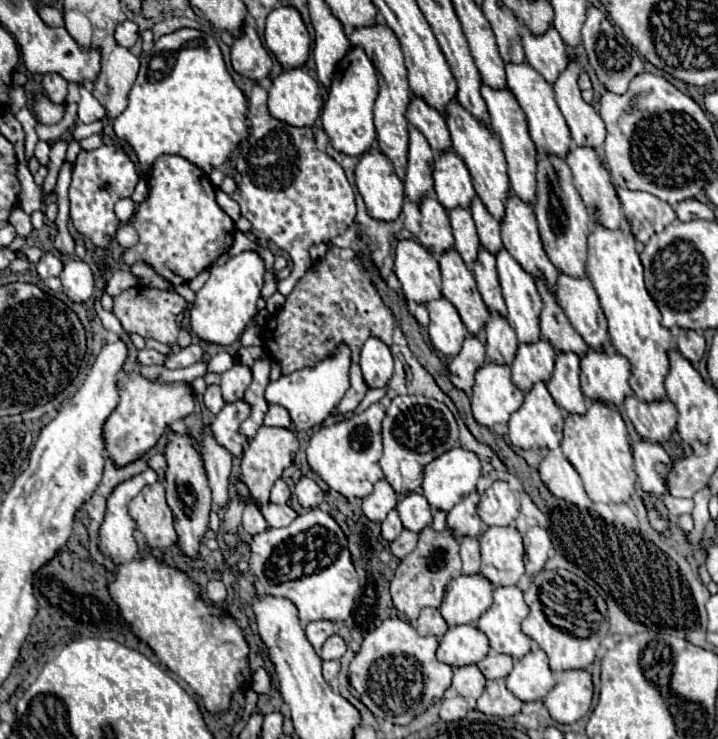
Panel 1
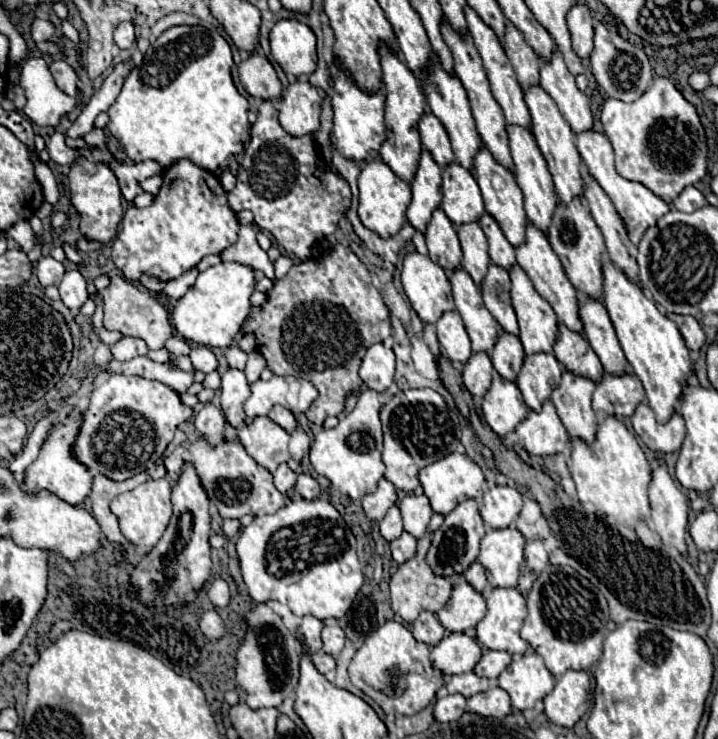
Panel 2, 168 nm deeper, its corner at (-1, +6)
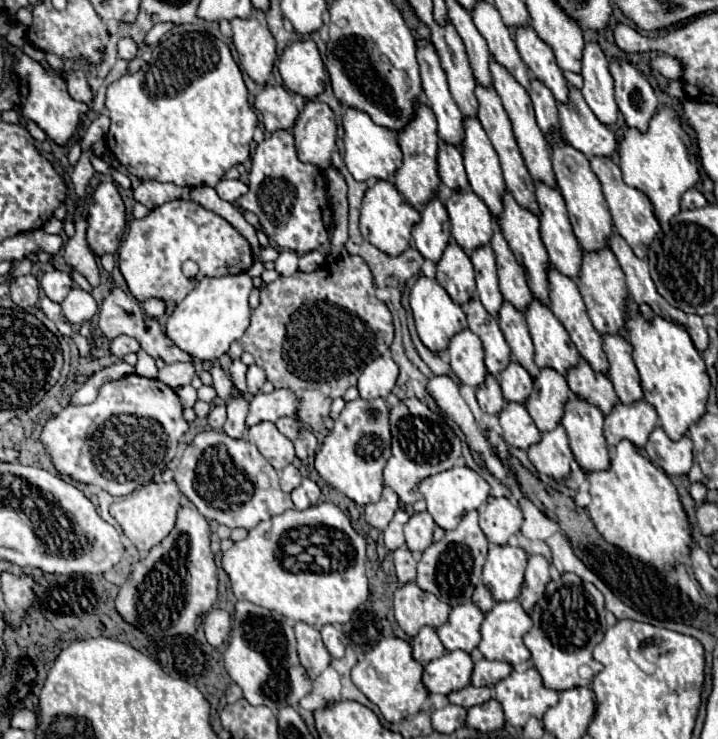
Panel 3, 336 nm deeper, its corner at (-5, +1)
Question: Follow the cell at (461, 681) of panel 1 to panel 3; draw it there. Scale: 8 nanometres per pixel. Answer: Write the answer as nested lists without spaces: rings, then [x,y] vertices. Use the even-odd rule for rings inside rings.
[[[467,685],[461,691],[451,693],[447,699],[453,705],[461,705],[461,707],[469,709],[469,707],[475,707],[475,705],[481,705],[481,703],[489,701],[491,699],[491,689],[489,687],[473,687],[473,685]]]

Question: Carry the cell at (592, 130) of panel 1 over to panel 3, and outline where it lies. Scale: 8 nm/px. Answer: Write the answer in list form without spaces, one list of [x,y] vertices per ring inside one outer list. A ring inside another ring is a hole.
[[[597,157],[597,159],[591,159],[591,169],[593,173],[599,177],[601,185],[603,185],[603,195],[609,203],[609,211],[613,215],[613,223],[615,223],[615,229],[617,233],[627,241],[627,245],[633,249],[633,253],[639,257],[639,259],[645,259],[647,257],[647,249],[651,245],[651,241],[655,239],[657,231],[659,231],[659,221],[653,213],[653,207],[649,203],[649,199],[633,189],[633,187],[627,187],[621,179],[621,169],[613,163],[613,159],[605,159],[605,157]]]

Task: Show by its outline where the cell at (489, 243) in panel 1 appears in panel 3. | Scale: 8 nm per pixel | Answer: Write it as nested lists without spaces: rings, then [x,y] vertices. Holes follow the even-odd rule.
[[[495,229],[495,235],[491,239],[491,247],[493,247],[495,257],[497,257],[499,287],[501,287],[501,293],[505,297],[505,301],[511,303],[521,313],[525,313],[527,307],[531,305],[533,295],[531,295],[529,287],[527,287],[523,267],[517,263],[515,255],[511,253],[511,249],[509,249],[509,245],[507,245],[507,241],[501,235],[499,229]]]

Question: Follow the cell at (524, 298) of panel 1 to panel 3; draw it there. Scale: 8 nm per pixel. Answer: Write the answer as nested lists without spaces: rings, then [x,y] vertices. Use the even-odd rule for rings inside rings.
[[[533,301],[525,313],[529,335],[535,345],[535,365],[539,369],[551,367],[561,375],[579,365],[579,351],[569,339],[561,321],[551,313],[549,307]]]

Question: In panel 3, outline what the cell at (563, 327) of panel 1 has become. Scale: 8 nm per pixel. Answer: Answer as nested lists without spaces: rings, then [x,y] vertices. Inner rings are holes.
[[[583,359],[567,373],[567,383],[579,399],[585,399],[589,405],[595,405],[603,415],[609,415],[609,411],[619,401],[613,383],[605,375],[595,373]]]

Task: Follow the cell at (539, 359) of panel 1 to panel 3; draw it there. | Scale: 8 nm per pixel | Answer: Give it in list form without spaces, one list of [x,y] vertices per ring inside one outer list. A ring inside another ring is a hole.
[[[541,369],[541,375],[535,379],[535,391],[531,393],[531,397],[529,397],[527,403],[525,403],[531,419],[535,421],[537,429],[539,429],[541,433],[553,431],[553,429],[561,423],[563,413],[565,413],[565,403],[567,403],[569,397],[571,397],[571,389],[567,387],[565,377],[559,375],[559,373],[553,371],[553,369]]]

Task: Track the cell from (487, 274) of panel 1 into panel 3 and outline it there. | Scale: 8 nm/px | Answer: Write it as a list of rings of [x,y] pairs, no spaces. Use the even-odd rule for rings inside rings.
[[[503,303],[501,311],[499,311],[499,327],[501,327],[511,351],[513,351],[515,361],[531,377],[537,377],[539,375],[539,367],[533,363],[533,341],[531,341],[529,331],[527,331],[525,315],[519,313],[513,305]]]

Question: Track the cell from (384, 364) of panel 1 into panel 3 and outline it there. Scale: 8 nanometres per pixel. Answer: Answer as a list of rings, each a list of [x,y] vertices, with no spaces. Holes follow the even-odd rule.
[[[377,357],[371,365],[367,365],[357,381],[359,395],[363,399],[377,399],[387,397],[395,387],[399,375],[399,367],[389,357]]]

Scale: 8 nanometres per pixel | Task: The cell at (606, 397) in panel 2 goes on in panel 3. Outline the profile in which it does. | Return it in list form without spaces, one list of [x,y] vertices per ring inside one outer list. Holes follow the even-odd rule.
[[[637,401],[633,405],[617,403],[613,411],[605,417],[605,439],[609,447],[627,439],[635,447],[645,447],[651,431],[657,427],[657,413],[647,401]]]

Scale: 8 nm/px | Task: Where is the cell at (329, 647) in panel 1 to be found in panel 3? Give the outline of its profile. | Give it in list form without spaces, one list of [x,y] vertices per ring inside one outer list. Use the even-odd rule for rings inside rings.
[[[323,625],[321,627],[321,637],[323,637],[323,643],[325,643],[327,651],[331,653],[331,657],[335,657],[335,659],[343,657],[343,653],[345,653],[343,633],[335,625]]]

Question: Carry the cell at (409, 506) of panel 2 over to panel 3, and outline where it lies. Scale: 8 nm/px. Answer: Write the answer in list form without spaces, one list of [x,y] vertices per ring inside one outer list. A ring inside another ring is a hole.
[[[415,513],[405,525],[405,545],[411,553],[423,553],[433,543],[433,517],[425,513]]]

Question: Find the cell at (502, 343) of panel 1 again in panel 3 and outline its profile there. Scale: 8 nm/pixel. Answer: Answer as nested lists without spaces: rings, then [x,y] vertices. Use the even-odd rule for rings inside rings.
[[[509,363],[509,367],[501,373],[501,389],[505,401],[525,403],[533,391],[533,379],[519,363]]]

